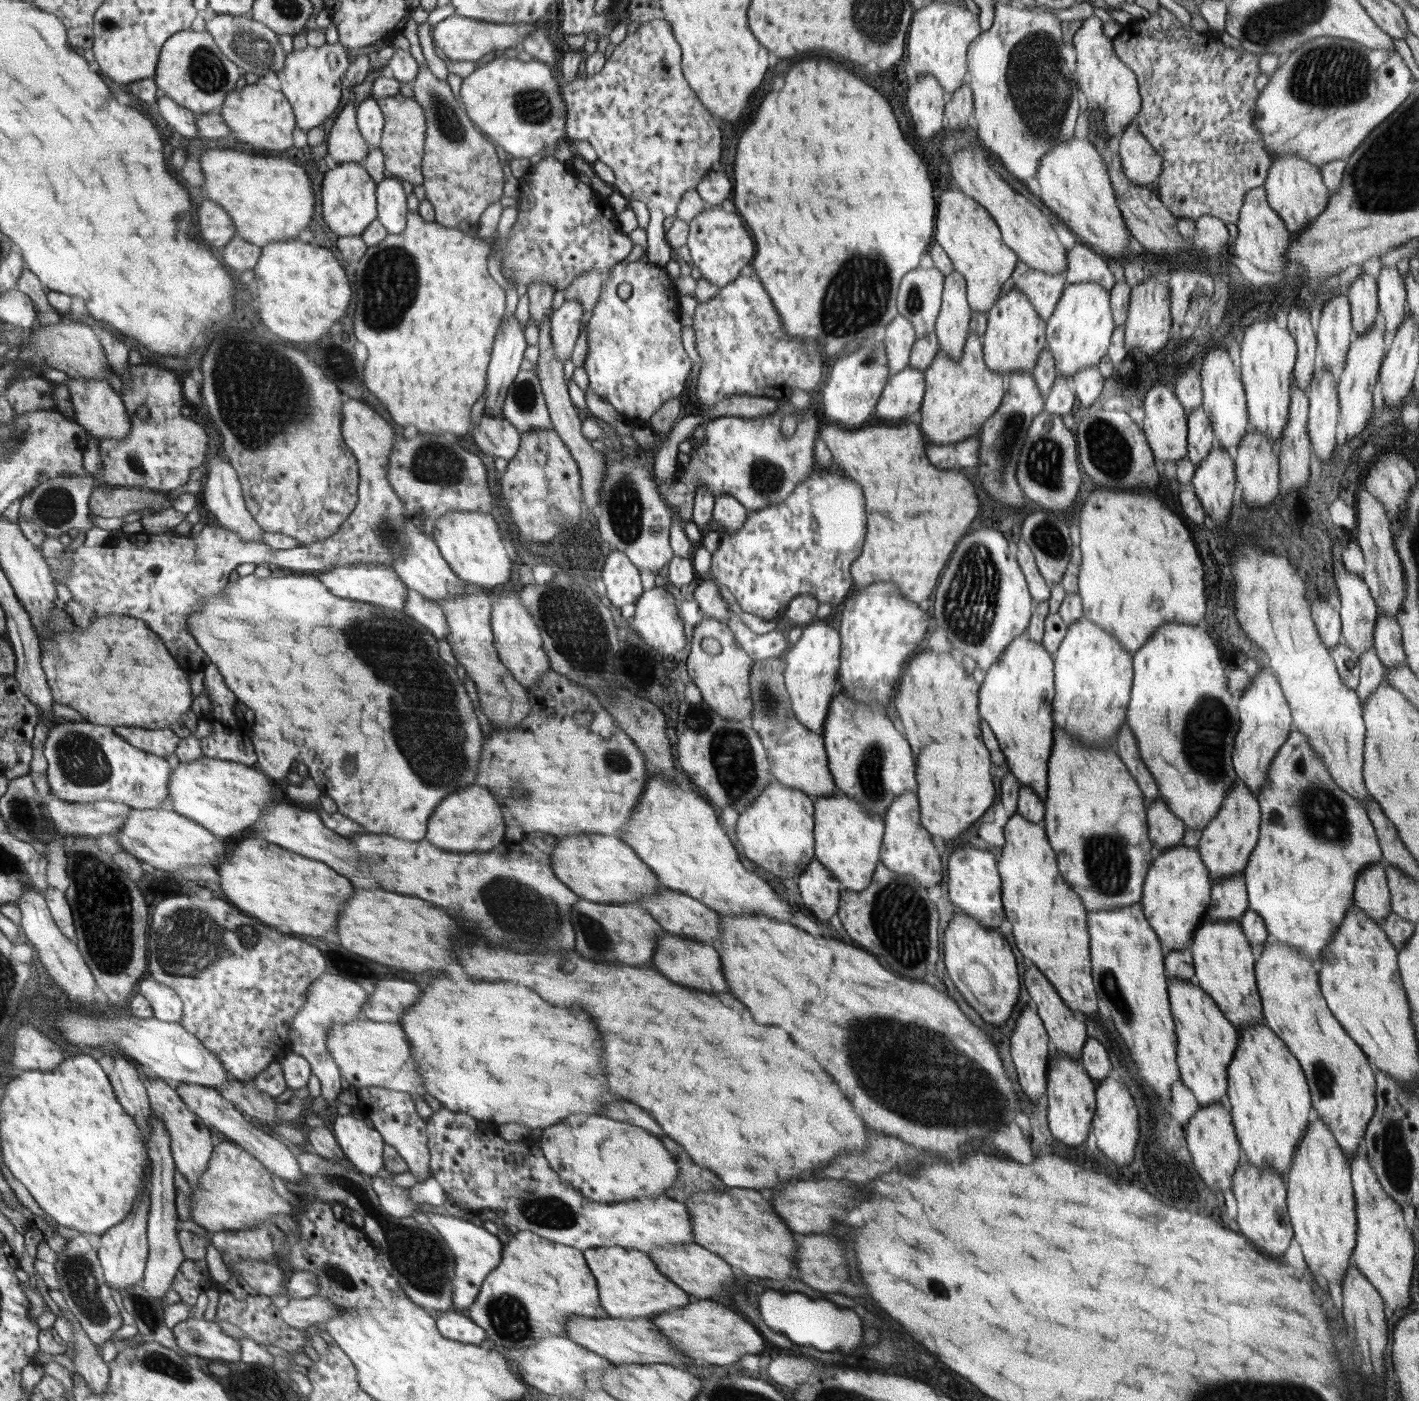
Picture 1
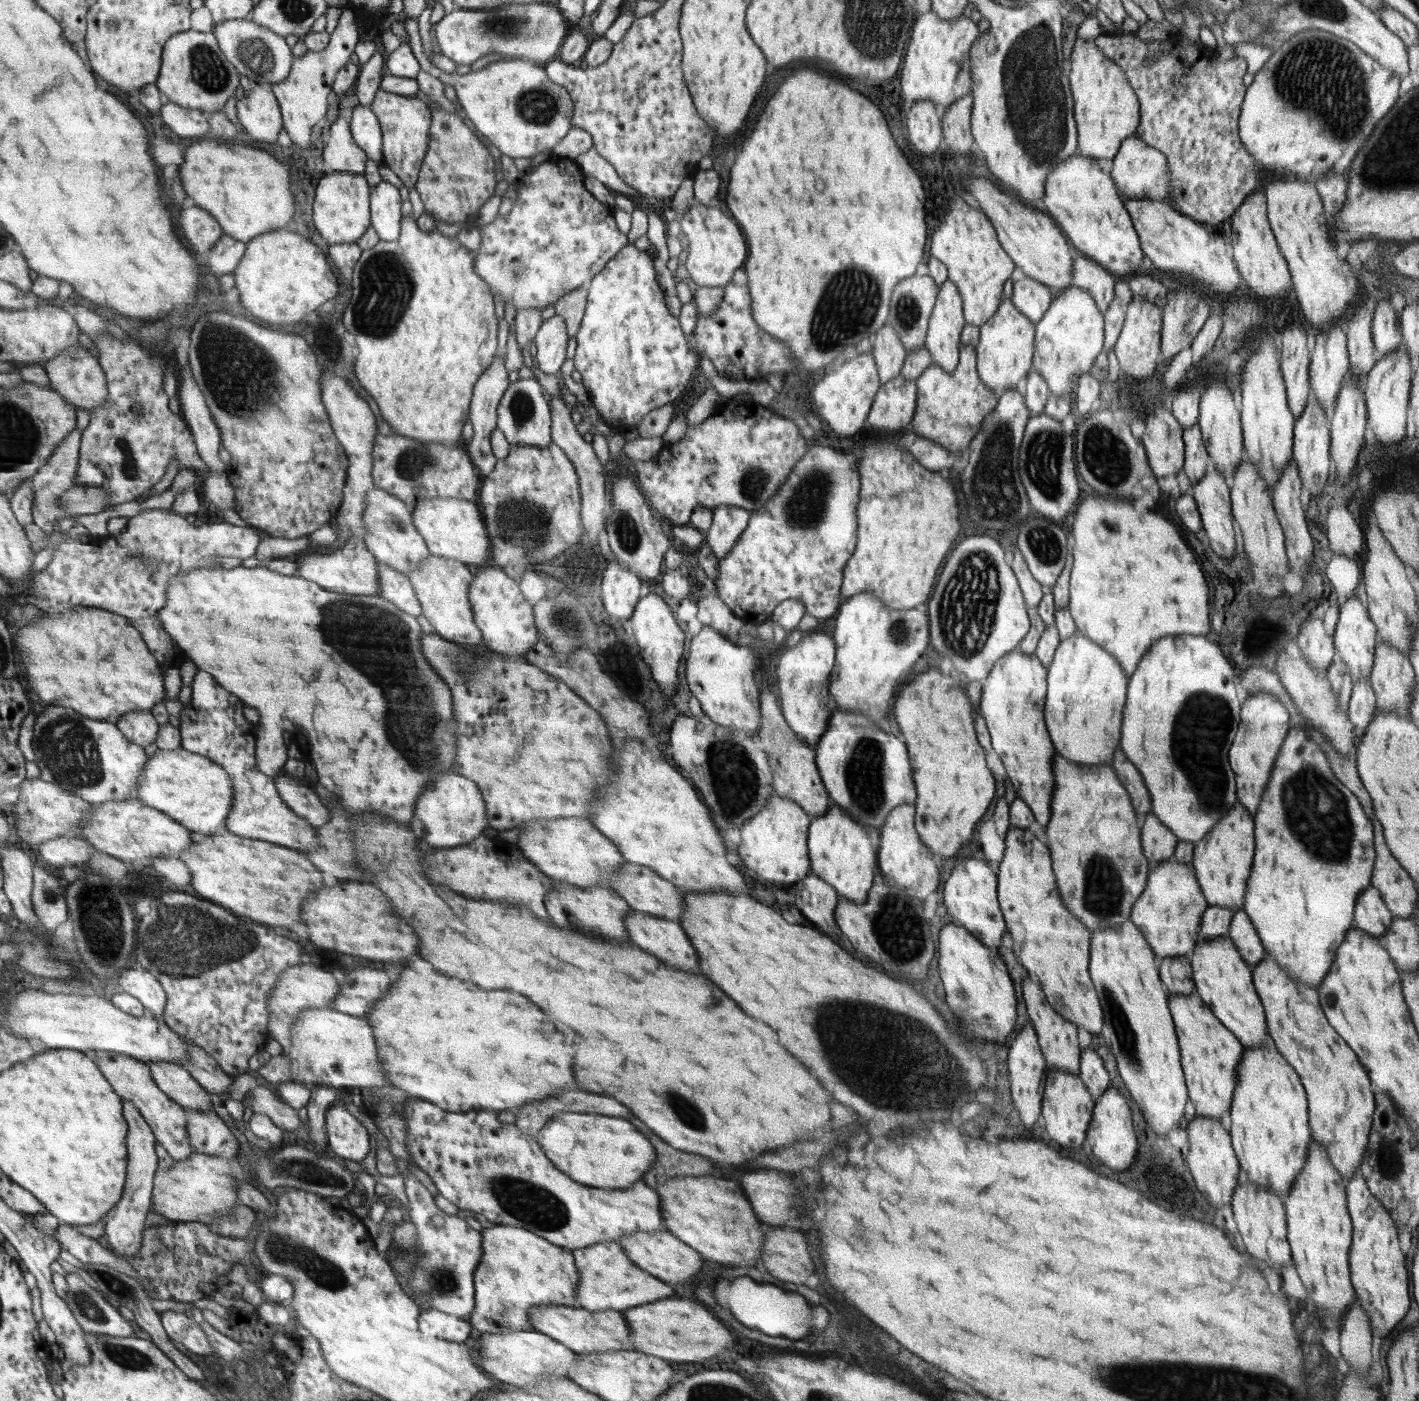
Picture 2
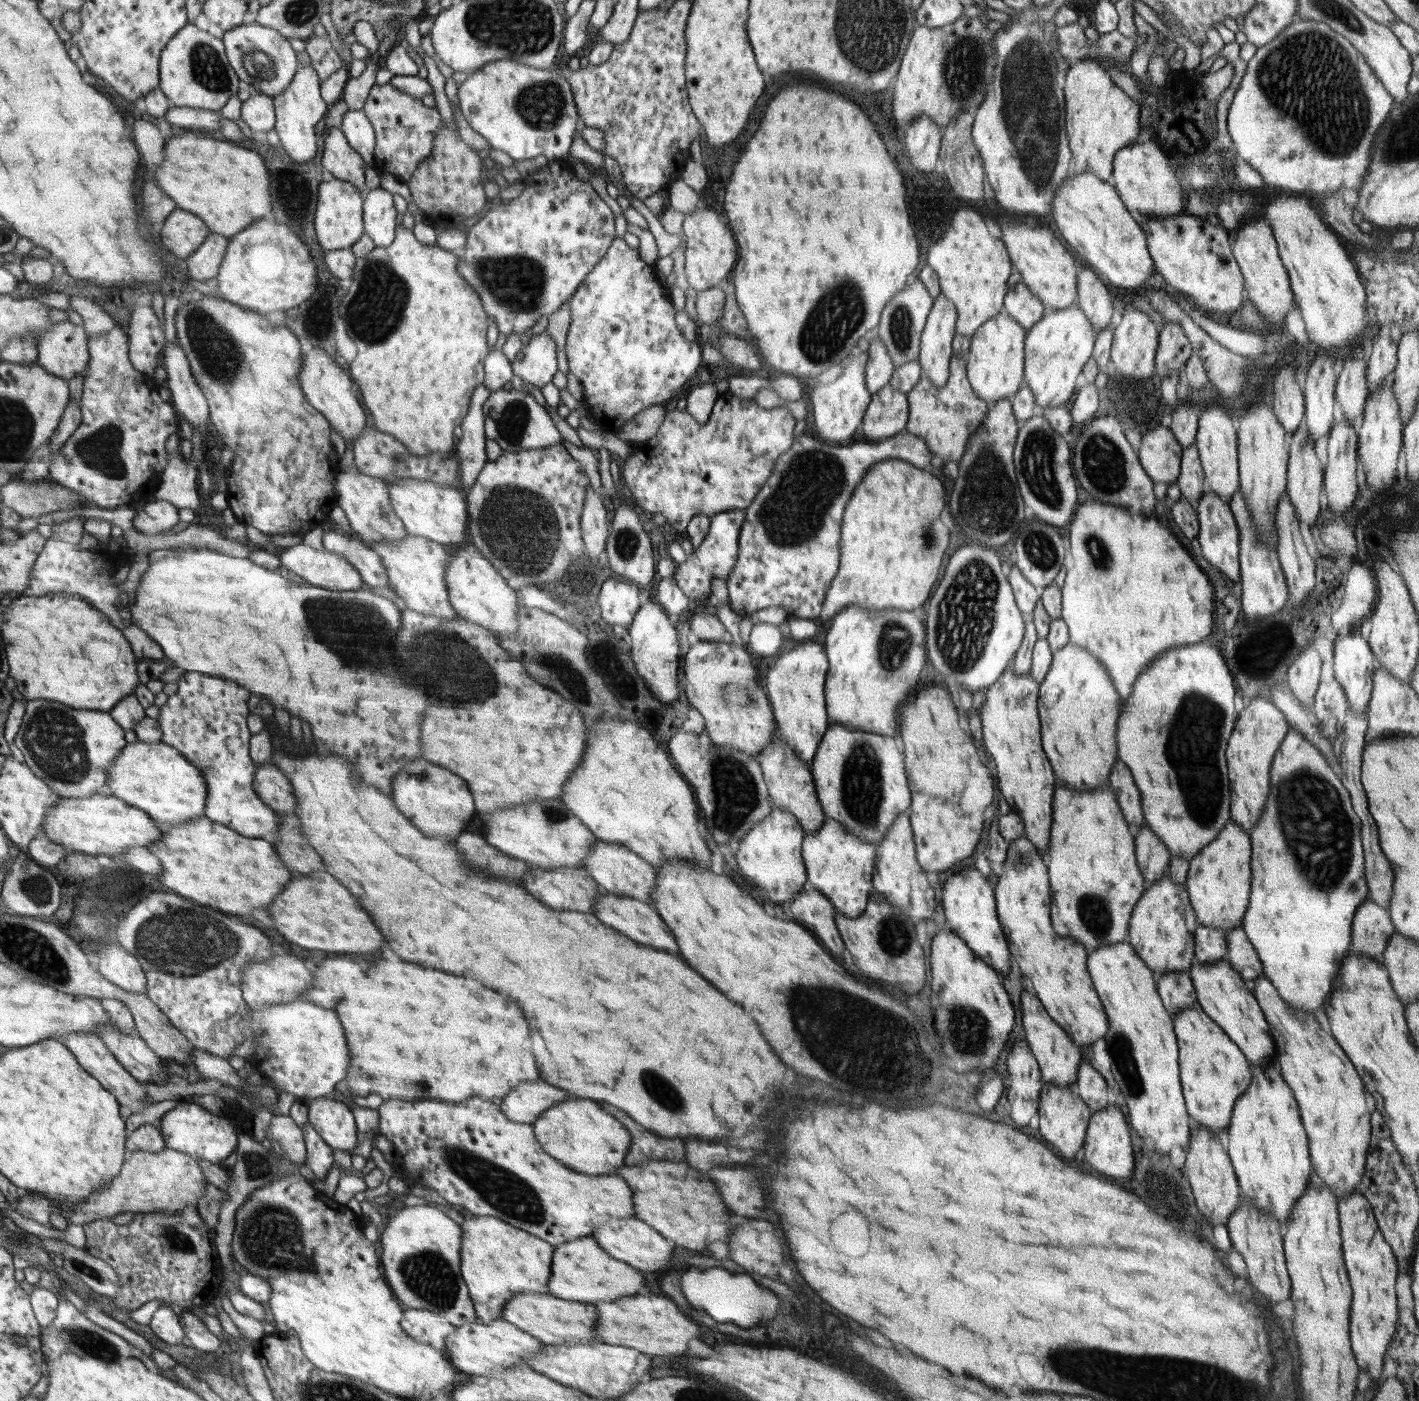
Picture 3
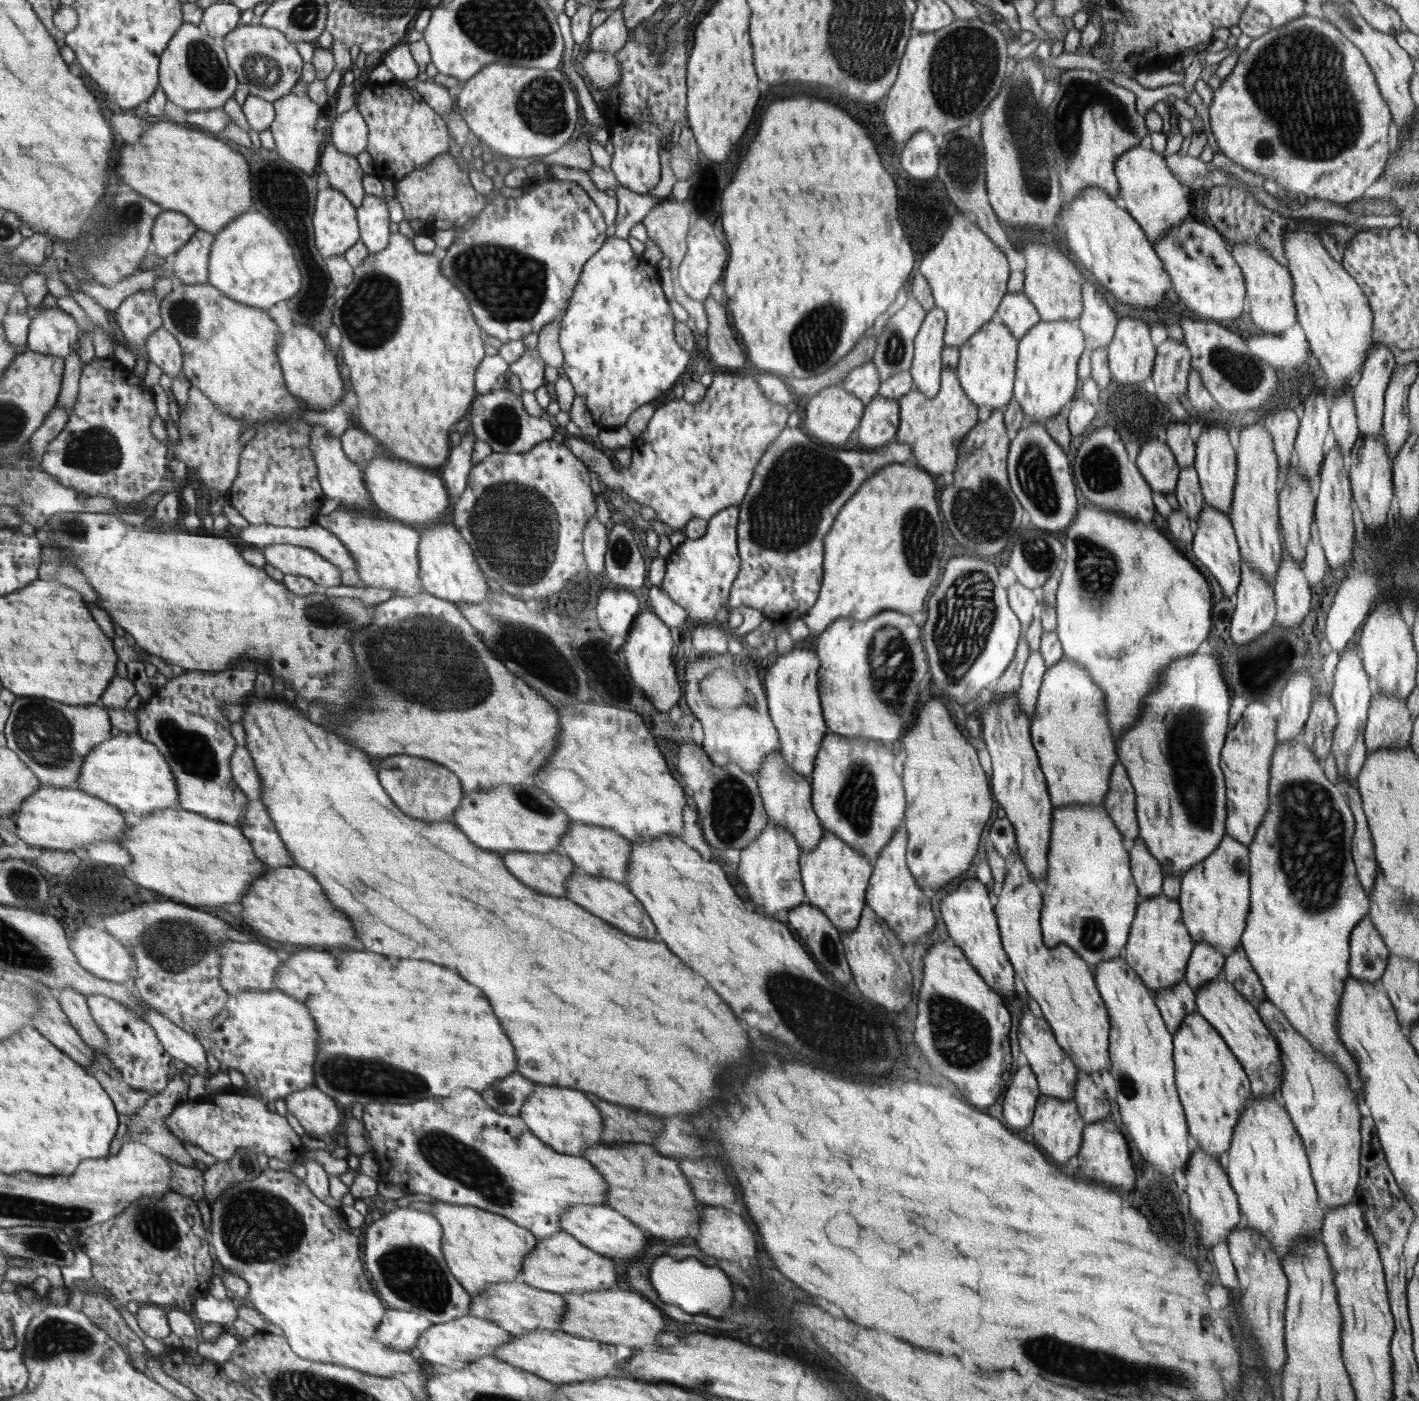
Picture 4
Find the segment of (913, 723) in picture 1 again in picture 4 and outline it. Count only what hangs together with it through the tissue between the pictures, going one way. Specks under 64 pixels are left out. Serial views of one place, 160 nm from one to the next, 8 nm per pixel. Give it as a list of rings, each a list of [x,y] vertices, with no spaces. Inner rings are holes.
[[[930,700],[918,712],[916,722],[902,738],[902,746],[906,752],[902,779],[906,790],[906,830],[909,834],[906,862],[918,886],[920,888],[930,886],[933,891],[938,890],[938,894],[946,882],[966,872],[972,862],[977,862],[980,836],[984,832],[986,822],[992,816],[992,804],[994,804],[991,786],[978,762],[976,750],[960,732],[962,730],[955,722],[952,712],[948,712],[940,700]]]

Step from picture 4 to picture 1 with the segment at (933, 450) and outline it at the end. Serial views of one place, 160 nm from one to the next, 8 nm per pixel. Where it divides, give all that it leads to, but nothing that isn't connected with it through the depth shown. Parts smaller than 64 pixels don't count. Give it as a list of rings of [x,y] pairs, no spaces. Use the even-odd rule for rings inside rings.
[[[969,333],[962,356],[956,360],[952,360],[948,353],[939,350],[930,366],[924,371],[925,393],[921,410],[916,419],[925,438],[934,445],[951,445],[978,434],[986,420],[1002,404],[1002,399],[1005,395],[1004,386],[1002,385],[1004,384],[1004,376],[986,368],[981,337],[976,333]]]

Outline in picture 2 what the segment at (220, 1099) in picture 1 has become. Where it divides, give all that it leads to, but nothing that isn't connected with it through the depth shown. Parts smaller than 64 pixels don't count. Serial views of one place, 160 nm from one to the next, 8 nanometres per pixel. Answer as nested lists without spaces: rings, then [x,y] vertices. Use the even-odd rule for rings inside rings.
[[[144,1062],[149,1066],[153,1079],[157,1082],[158,1086],[162,1088],[170,1098],[177,1101],[182,1105],[185,1110],[214,1110],[214,1102],[210,1093],[198,1084],[198,1081],[188,1072],[182,1065],[174,1062]]]

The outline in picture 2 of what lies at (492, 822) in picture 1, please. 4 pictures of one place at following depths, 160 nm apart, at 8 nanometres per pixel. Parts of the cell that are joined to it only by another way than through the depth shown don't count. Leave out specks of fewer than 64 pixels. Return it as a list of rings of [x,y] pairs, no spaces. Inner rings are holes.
[[[440,773],[432,777],[427,790],[419,796],[415,804],[415,816],[411,820],[413,833],[424,838],[436,848],[462,847],[472,844],[489,826],[486,817],[486,802],[478,786],[457,773]]]

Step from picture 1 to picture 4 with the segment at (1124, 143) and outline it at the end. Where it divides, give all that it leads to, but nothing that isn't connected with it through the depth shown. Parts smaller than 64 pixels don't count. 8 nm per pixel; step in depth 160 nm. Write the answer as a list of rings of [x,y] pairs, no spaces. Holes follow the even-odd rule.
[[[1147,143],[1140,144],[1124,152],[1115,162],[1115,175],[1119,182],[1119,202],[1138,221],[1140,228],[1146,233],[1146,238],[1152,244],[1162,240],[1166,232],[1174,225],[1181,225],[1184,221],[1191,219],[1189,188],[1184,188],[1183,184],[1174,176],[1168,168],[1167,162],[1162,153],[1154,152]]]

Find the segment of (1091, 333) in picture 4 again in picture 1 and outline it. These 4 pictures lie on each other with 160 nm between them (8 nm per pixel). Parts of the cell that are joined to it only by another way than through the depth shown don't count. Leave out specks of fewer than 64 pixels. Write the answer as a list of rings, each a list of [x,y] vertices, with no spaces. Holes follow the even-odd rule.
[[[1077,242],[1077,245],[1068,250],[1067,254],[1067,284],[1069,283],[1098,283],[1111,292],[1117,283],[1114,274],[1110,271],[1108,262],[1090,248]]]

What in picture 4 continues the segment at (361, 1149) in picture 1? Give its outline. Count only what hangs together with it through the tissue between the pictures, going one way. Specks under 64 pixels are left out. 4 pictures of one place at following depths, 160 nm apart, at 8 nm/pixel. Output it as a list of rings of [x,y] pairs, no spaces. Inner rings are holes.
[[[314,1086],[293,1092],[284,1099],[288,1112],[298,1119],[307,1134],[331,1134],[338,1138],[343,1115],[337,1101],[328,1096],[328,1093]]]

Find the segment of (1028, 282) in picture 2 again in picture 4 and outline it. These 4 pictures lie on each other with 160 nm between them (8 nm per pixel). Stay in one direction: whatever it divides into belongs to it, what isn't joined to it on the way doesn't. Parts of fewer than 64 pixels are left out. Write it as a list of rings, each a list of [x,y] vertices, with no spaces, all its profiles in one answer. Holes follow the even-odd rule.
[[[1007,293],[1002,298],[997,313],[1018,340],[1041,320],[1037,308],[1024,293]]]

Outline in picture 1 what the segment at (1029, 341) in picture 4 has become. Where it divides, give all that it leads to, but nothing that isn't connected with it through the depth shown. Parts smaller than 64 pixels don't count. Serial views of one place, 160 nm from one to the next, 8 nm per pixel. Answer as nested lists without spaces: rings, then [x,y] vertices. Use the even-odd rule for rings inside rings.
[[[1069,283],[1064,288],[1058,305],[1056,305],[1052,316],[1047,320],[1046,329],[1046,345],[1053,352],[1058,377],[1074,376],[1080,370],[1097,366],[1100,359],[1107,355],[1111,336],[1115,329],[1110,296],[1111,294],[1106,292],[1106,288],[1098,283]]]

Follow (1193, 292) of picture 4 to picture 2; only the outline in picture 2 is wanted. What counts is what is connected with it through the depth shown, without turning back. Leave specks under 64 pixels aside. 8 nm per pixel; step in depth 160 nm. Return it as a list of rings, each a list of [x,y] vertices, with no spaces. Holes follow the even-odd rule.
[[[1123,195],[1122,199],[1132,217],[1142,251],[1154,264],[1156,273],[1160,272],[1163,276],[1188,274],[1198,284],[1204,284],[1225,297],[1234,296],[1245,287],[1226,240],[1215,229],[1184,216],[1170,202],[1130,200]]]

